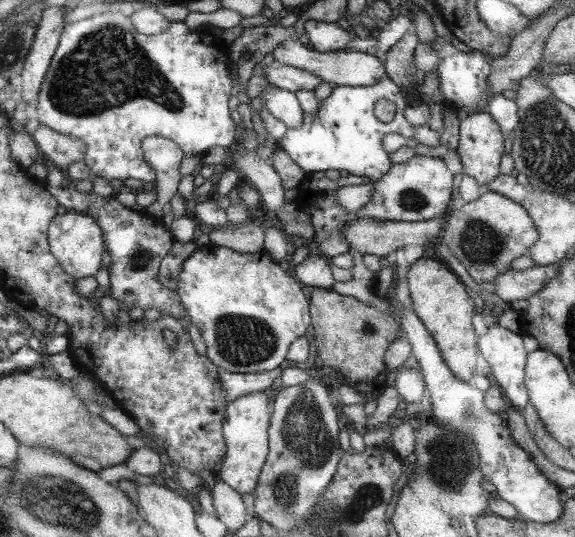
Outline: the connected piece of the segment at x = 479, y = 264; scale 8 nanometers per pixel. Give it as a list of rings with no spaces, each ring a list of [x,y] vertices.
[[[486,191],[474,202],[467,203],[461,210],[446,215],[448,221],[443,227],[442,241],[450,249],[452,256],[458,260],[477,283],[491,282],[493,278],[502,275],[510,269],[511,263],[521,256],[528,257],[528,250],[539,237],[531,216],[519,203],[512,202],[496,192]]]

